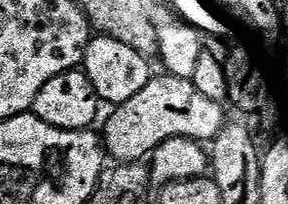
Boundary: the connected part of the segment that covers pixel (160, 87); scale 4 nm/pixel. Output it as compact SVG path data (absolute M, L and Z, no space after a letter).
M158 74L151 77L131 101L123 101L112 108L103 131L103 147L110 160L117 163L139 163L148 160L157 147L172 138L185 138L200 145L212 144L225 127L225 107L208 100L195 89L192 79Z

